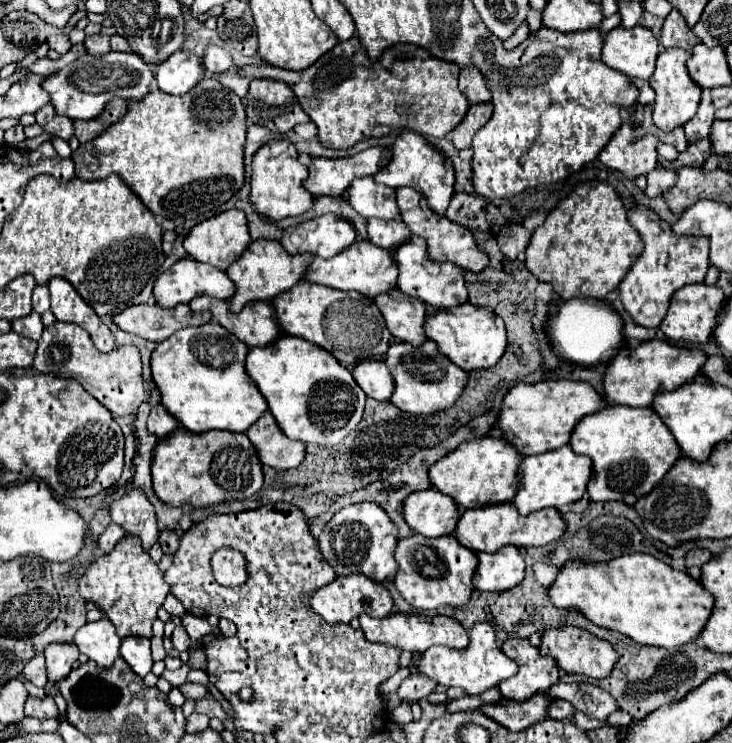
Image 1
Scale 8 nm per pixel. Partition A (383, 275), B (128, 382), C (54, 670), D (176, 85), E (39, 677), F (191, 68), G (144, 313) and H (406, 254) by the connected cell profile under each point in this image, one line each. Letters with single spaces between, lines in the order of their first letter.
A
B
C
D F
E
G
H

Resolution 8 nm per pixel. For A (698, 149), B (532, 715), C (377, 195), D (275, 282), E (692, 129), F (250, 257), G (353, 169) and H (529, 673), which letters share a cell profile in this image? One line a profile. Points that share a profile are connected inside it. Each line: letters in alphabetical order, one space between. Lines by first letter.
A
B
C
D F
E
G
H

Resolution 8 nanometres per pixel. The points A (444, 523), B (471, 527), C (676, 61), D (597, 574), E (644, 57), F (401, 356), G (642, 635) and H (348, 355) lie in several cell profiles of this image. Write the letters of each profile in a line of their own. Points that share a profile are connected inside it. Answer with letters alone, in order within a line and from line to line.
A
B
C
D G
E
F
H

